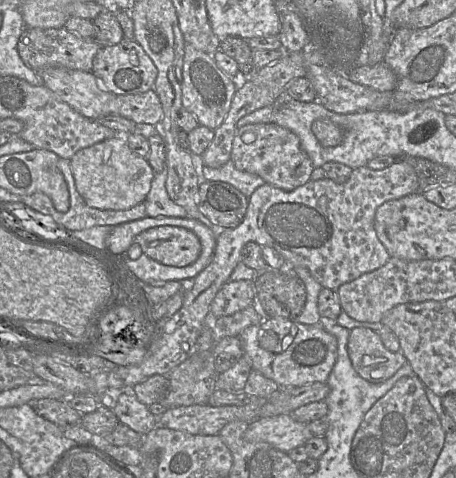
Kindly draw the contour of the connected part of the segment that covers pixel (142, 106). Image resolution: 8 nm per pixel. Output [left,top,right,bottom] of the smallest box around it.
[110,90,163,126]

